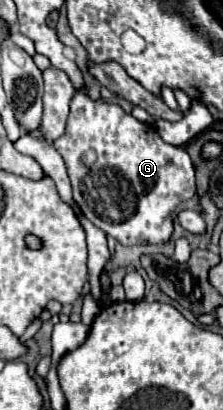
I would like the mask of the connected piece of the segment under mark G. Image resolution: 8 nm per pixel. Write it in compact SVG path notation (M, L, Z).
M86 94L74 96L70 104L66 134L54 142L54 148L58 148L60 156L66 162L74 200L80 206L82 214L124 246L166 242L172 236L170 216L176 214L184 200L190 200L196 194L194 166L188 152L180 146L164 142L152 124L138 122L118 104L108 104L102 100L94 102Z

